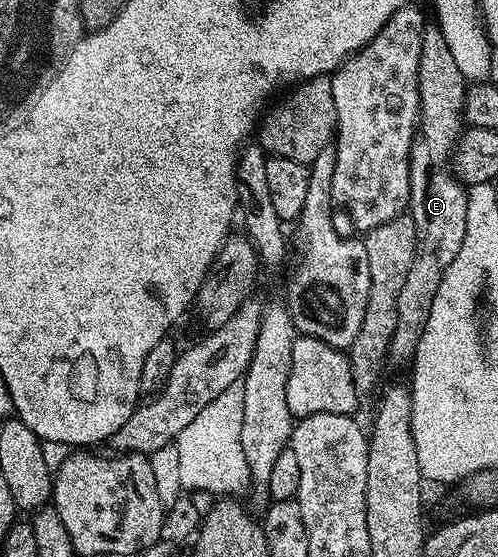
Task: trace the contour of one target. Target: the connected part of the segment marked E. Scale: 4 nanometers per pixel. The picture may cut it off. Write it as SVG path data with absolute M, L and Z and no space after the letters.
M424 27L419 63L419 127L416 128L415 140L411 143L411 165L409 166L409 190L411 191L409 214L415 223L415 249L413 263L409 266L409 274L405 274L405 282L401 285L401 295L397 297L397 330L393 330L393 342L387 351L392 365L410 365L414 361L415 347L425 330L425 322L429 318L433 298L437 298L437 286L441 286L441 278L445 270L449 270L449 262L457 258L457 250L461 250L461 242L465 242L467 188L455 177L449 161L451 153L455 151L455 143L465 127L463 106L468 87L468 81L463 79L461 70L457 70L457 66L453 63L453 54L449 54L449 46L445 46L445 38L439 33L438 27Z

